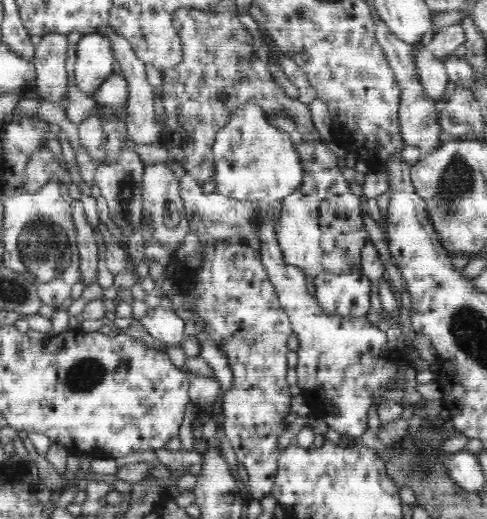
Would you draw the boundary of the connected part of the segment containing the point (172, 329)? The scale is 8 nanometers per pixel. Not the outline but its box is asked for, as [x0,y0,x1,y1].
[140,305,186,347]

